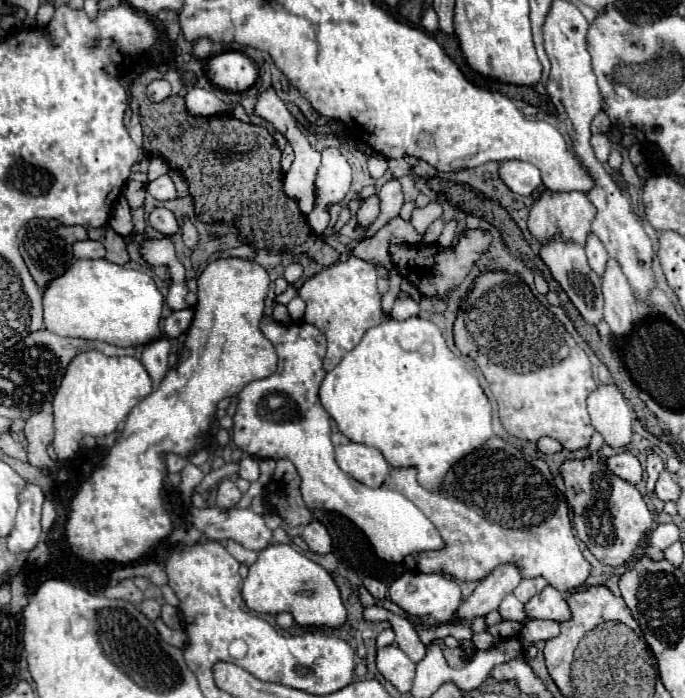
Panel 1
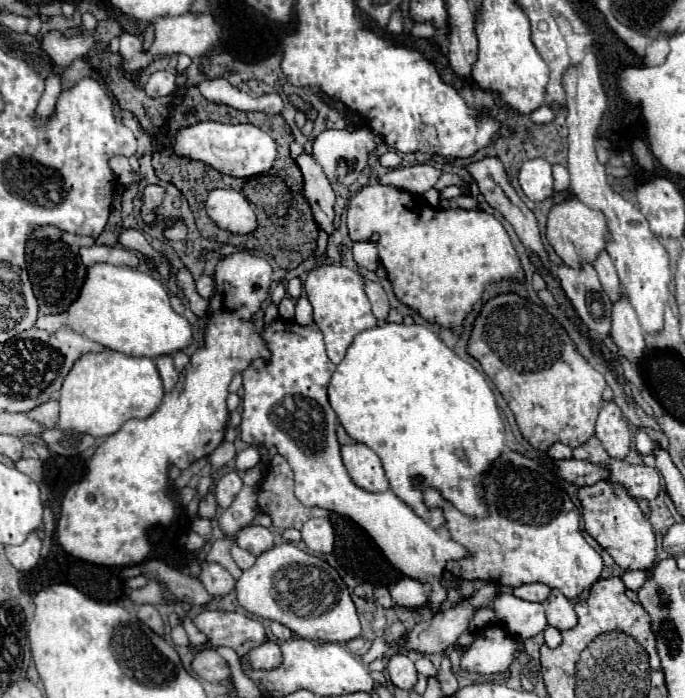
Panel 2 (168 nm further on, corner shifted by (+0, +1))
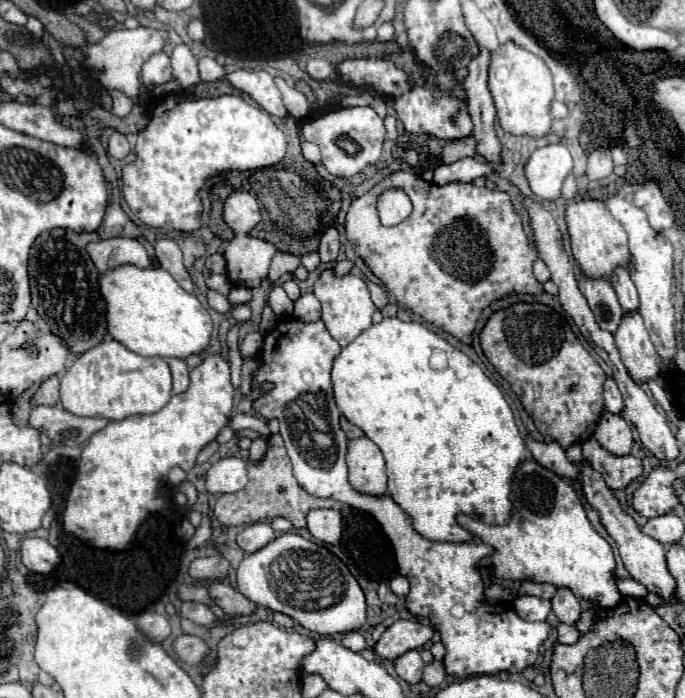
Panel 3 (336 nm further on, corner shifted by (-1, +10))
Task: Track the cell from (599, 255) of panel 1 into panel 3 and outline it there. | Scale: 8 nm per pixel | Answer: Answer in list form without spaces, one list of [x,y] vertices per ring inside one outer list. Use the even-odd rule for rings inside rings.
[[[615,268],[615,272],[611,274],[609,278],[617,298],[619,298],[619,304],[623,306],[623,310],[637,310],[639,306],[639,298],[637,298],[637,290],[629,278],[629,272],[625,268]]]

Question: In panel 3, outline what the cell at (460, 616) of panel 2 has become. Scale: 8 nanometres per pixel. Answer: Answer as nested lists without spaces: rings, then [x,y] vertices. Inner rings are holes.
[[[397,620],[395,624],[391,624],[385,630],[381,640],[375,644],[375,650],[381,658],[395,660],[409,650],[423,648],[433,638],[433,634],[435,634],[435,628],[431,628],[423,622]]]

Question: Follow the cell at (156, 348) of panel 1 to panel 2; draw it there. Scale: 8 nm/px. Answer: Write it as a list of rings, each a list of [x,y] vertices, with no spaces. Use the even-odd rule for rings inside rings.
[[[164,355],[164,357],[154,359],[154,363],[156,363],[156,367],[158,367],[158,371],[160,371],[160,377],[162,377],[162,381],[164,381],[164,389],[166,389],[166,391],[174,391],[180,375],[178,375],[178,371],[174,369],[172,357]]]

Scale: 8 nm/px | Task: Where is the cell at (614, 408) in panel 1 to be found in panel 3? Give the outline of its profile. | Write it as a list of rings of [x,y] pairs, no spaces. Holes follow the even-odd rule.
[[[605,410],[599,418],[599,424],[593,436],[599,440],[599,444],[605,450],[609,450],[615,456],[625,456],[631,452],[631,446],[633,446],[631,426],[619,414],[611,414]]]

